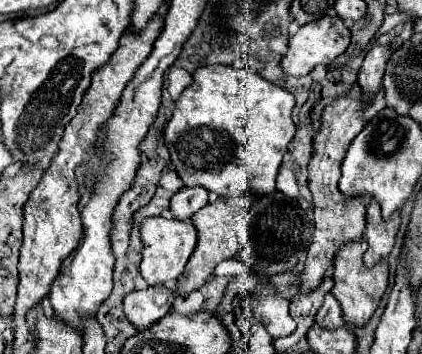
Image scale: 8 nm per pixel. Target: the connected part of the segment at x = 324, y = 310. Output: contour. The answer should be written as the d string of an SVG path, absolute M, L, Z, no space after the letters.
M331 292L325 294L325 302L323 302L323 306L319 308L319 312L317 312L317 316L315 316L315 322L317 322L321 328L329 328L329 330L335 330L335 328L345 326L343 318L341 318L341 306L335 302L335 298L333 298Z

